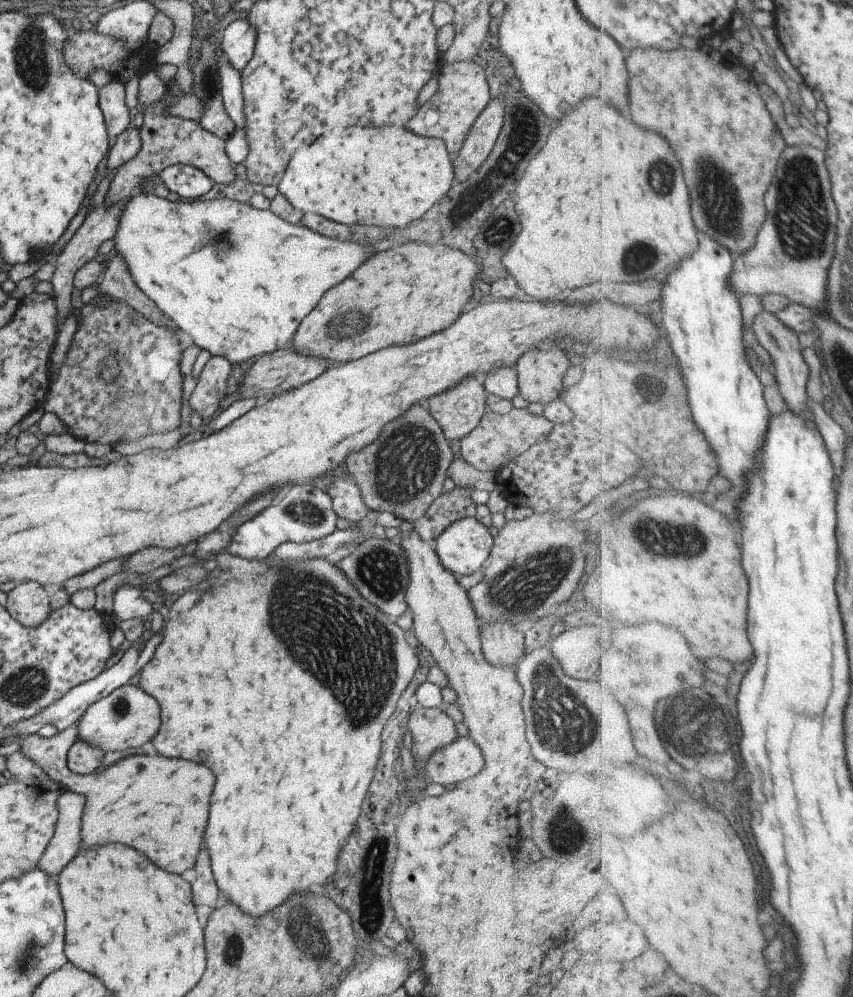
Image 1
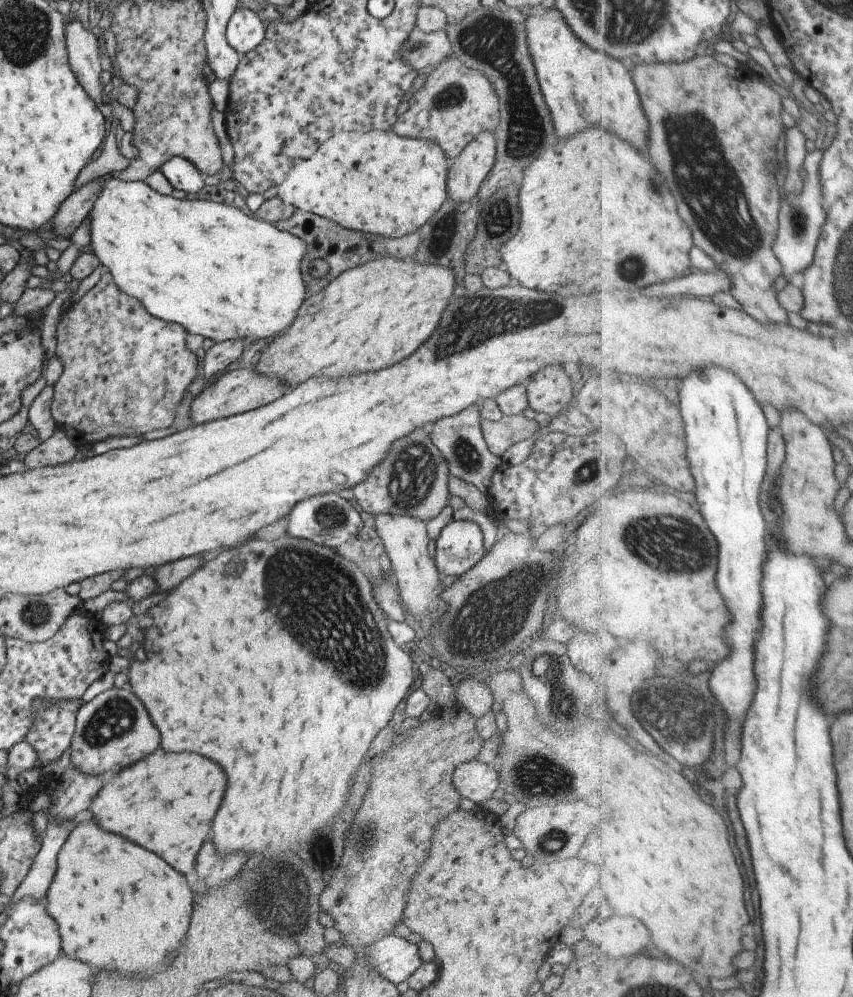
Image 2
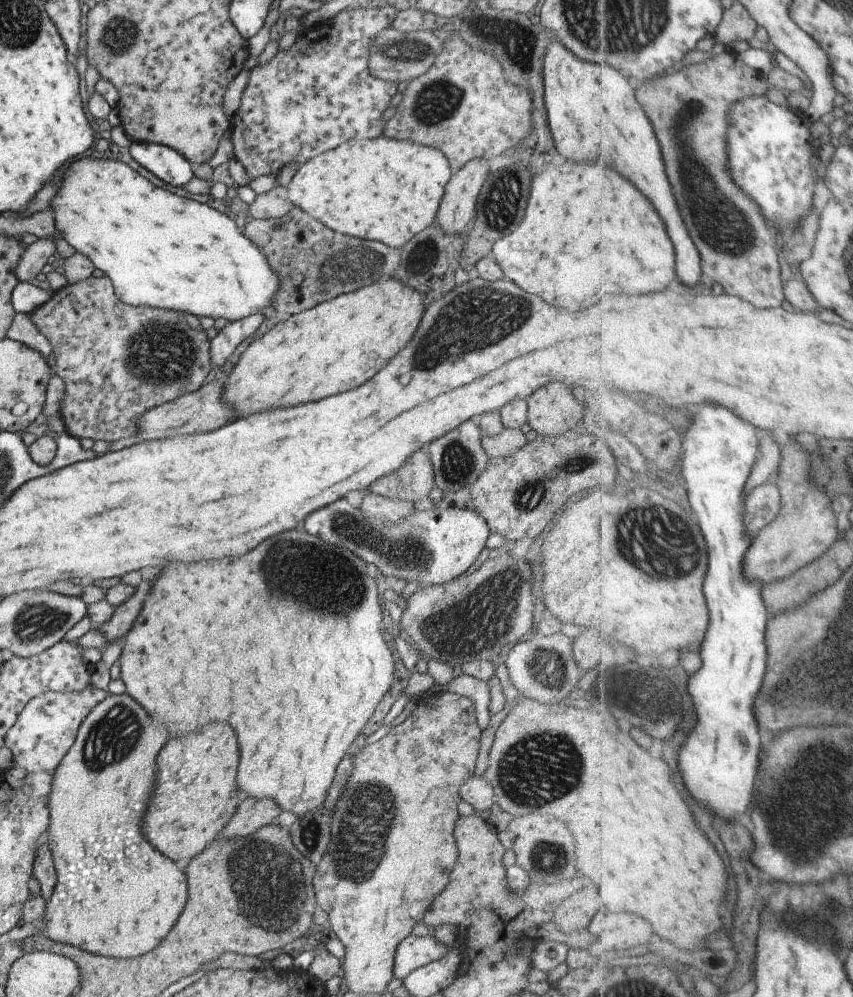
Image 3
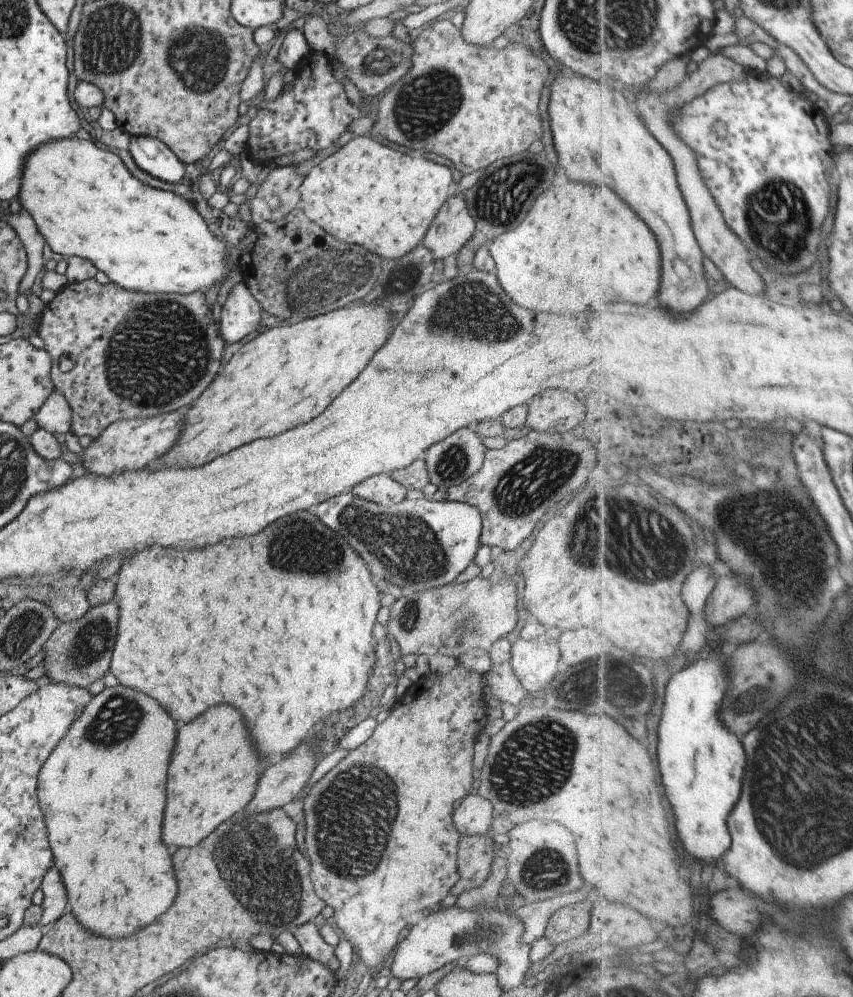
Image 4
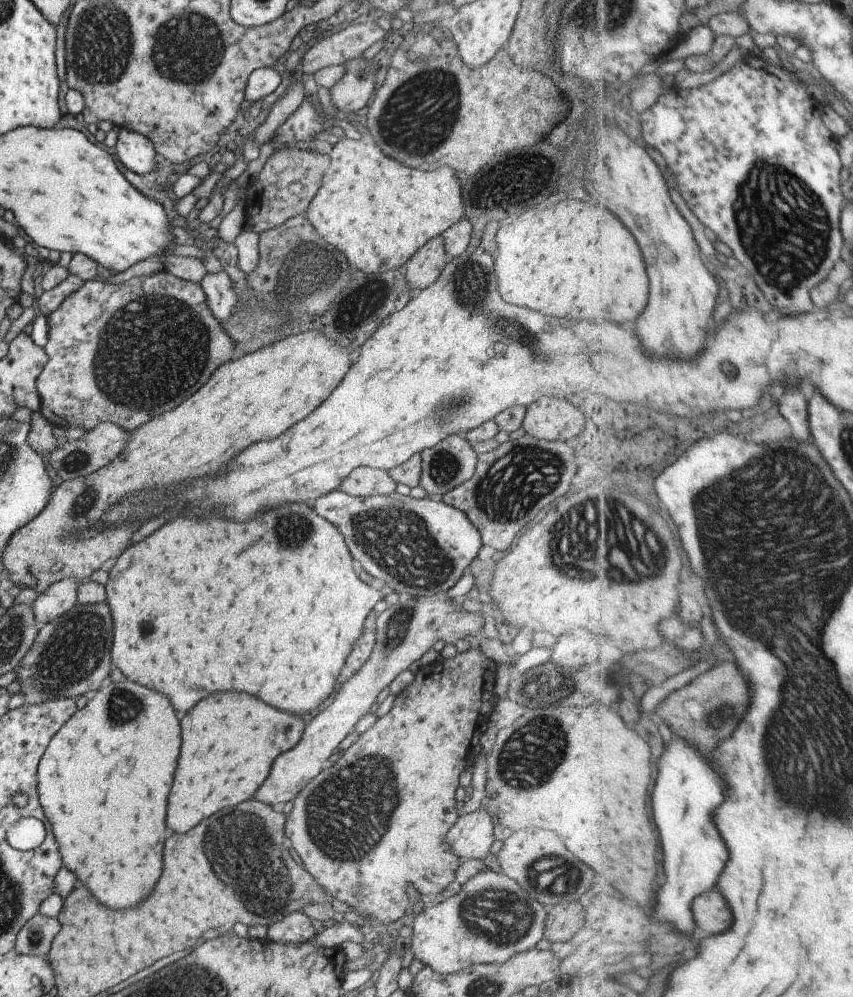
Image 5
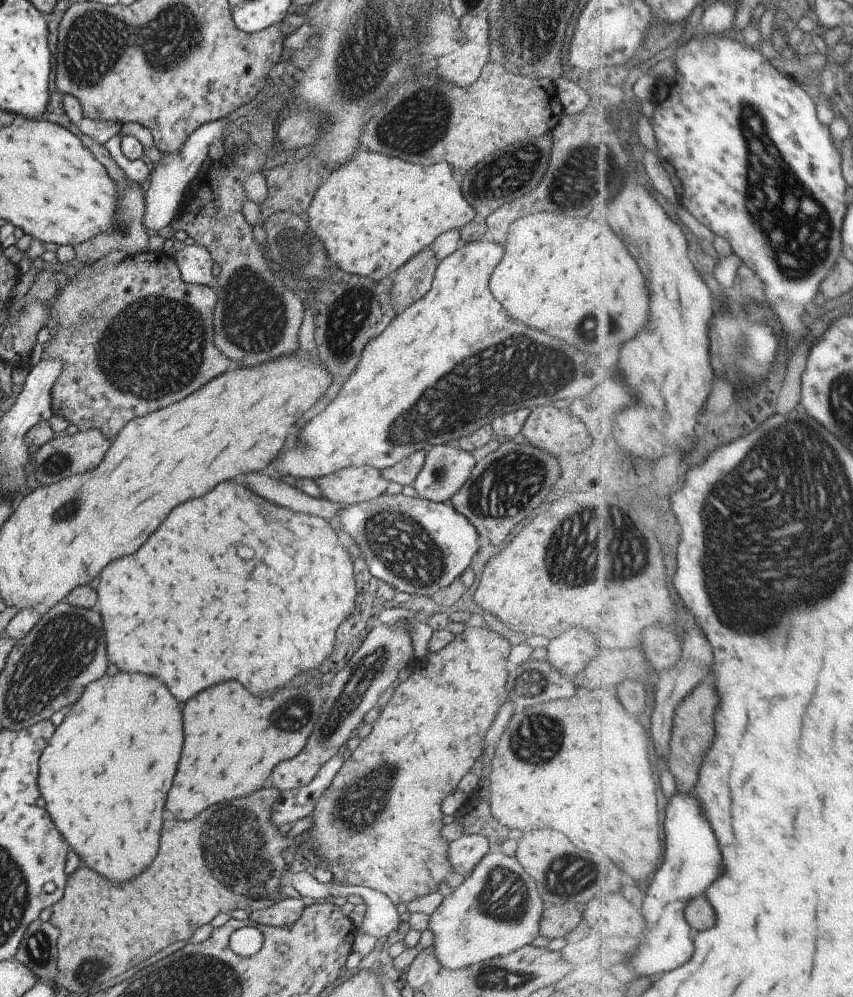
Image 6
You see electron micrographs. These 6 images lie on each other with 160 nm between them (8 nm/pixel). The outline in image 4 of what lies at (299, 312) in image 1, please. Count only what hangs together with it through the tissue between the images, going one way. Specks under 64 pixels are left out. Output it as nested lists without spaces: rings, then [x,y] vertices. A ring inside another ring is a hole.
[[[67,137],[55,139],[53,142],[45,142],[41,146],[37,146],[31,154],[29,154],[29,164],[27,158],[23,162],[21,168],[21,188],[17,194],[17,200],[21,204],[21,208],[31,216],[33,224],[35,224],[39,234],[45,242],[47,251],[56,252],[59,256],[70,257],[78,256],[89,260],[96,270],[101,270],[107,276],[111,283],[121,288],[135,291],[136,293],[192,293],[193,291],[206,292],[206,290],[215,284],[215,282],[223,282],[224,278],[237,266],[227,268],[225,255],[229,251],[223,241],[218,239],[206,225],[206,222],[200,217],[200,214],[184,199],[179,198],[171,191],[162,191],[151,188],[142,182],[139,182],[132,174],[127,172],[121,160],[116,154],[109,150],[101,150],[94,143],[77,137]]]

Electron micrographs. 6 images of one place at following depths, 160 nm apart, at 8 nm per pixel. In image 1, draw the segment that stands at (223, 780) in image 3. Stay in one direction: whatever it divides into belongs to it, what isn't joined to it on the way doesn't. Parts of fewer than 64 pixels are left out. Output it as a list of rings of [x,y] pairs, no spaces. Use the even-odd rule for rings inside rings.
[[[75,721],[62,733],[55,733],[50,737],[41,737],[37,733],[29,733],[22,736],[19,741],[19,752],[23,753],[27,760],[40,766],[47,779],[51,782],[66,787],[71,791],[78,791],[85,797],[80,818],[81,846],[93,848],[105,842],[119,842],[129,844],[131,848],[145,854],[155,866],[161,866],[163,870],[181,874],[189,870],[195,862],[195,854],[201,846],[201,836],[207,824],[207,804],[213,790],[213,774],[203,764],[195,764],[181,758],[163,758],[157,754],[130,754],[107,766],[101,772],[94,775],[76,775],[66,765],[68,748],[76,740]]]

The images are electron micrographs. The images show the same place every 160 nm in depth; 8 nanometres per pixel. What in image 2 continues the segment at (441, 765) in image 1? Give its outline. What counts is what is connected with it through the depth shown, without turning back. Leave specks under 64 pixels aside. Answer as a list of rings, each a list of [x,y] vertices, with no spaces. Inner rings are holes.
[[[473,760],[456,766],[452,780],[452,785],[460,796],[474,802],[476,807],[481,807],[486,800],[494,796],[499,776],[494,766]]]

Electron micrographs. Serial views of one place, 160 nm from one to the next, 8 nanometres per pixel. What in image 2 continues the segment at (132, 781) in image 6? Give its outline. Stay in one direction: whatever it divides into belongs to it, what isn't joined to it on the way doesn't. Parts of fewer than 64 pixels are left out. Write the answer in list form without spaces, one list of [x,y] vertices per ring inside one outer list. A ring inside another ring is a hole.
[[[112,687],[86,703],[76,712],[70,740],[69,762],[79,773],[108,779],[121,769],[145,758],[159,746],[159,734],[149,722],[148,712],[131,690]],[[93,819],[83,820],[75,823],[71,830],[66,834],[65,842],[59,849],[56,856],[56,871],[53,875],[52,883],[47,889],[46,896],[44,897],[46,903],[45,911],[56,922],[58,930],[58,937],[60,942],[60,952],[67,954],[67,956],[73,958],[79,958],[81,962],[93,968],[109,968],[109,970],[125,970],[121,974],[131,974],[131,972],[137,972],[137,970],[143,970],[143,972],[159,972],[163,970],[161,964],[163,964],[163,958],[173,952],[179,944],[179,940],[183,938],[183,934],[187,932],[187,924],[189,924],[189,912],[191,912],[191,892],[189,892],[189,886],[185,882],[185,878],[181,874],[177,874],[173,868],[169,868],[165,862],[161,862],[161,858],[157,858],[155,854],[131,844],[129,840],[117,836],[117,834],[111,834],[111,832],[105,832],[101,830],[98,824],[93,822]]]

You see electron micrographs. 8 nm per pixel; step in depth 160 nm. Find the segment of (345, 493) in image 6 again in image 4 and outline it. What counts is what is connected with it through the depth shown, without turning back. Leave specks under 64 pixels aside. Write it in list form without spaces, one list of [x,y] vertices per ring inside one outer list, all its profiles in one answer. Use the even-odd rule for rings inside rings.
[[[377,474],[377,476],[371,476],[354,485],[351,488],[351,494],[357,498],[361,497],[361,500],[391,506],[403,500],[405,489],[387,474]]]

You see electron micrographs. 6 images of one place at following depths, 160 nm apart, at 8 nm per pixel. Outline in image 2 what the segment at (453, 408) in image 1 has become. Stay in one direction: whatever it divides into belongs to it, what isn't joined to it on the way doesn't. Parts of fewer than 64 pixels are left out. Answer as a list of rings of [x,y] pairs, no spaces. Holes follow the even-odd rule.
[[[471,405],[452,417],[445,417],[431,426],[429,438],[440,450],[445,459],[449,478],[457,478],[473,485],[481,494],[487,496],[487,487],[493,471],[502,466],[500,457],[496,457],[487,447],[480,431],[480,414],[477,406]]]

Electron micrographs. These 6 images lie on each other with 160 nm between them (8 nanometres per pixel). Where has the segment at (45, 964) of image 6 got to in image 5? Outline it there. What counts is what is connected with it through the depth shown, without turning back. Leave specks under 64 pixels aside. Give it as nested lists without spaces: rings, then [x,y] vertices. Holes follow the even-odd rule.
[[[35,913],[16,934],[14,952],[47,959],[51,940],[59,927],[56,919]]]

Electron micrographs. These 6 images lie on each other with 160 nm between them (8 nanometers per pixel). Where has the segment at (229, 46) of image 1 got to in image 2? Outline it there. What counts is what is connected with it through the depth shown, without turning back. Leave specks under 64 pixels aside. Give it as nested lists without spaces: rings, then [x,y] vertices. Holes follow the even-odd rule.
[[[236,6],[226,24],[228,45],[240,56],[253,50],[264,37],[262,21],[253,9]]]

